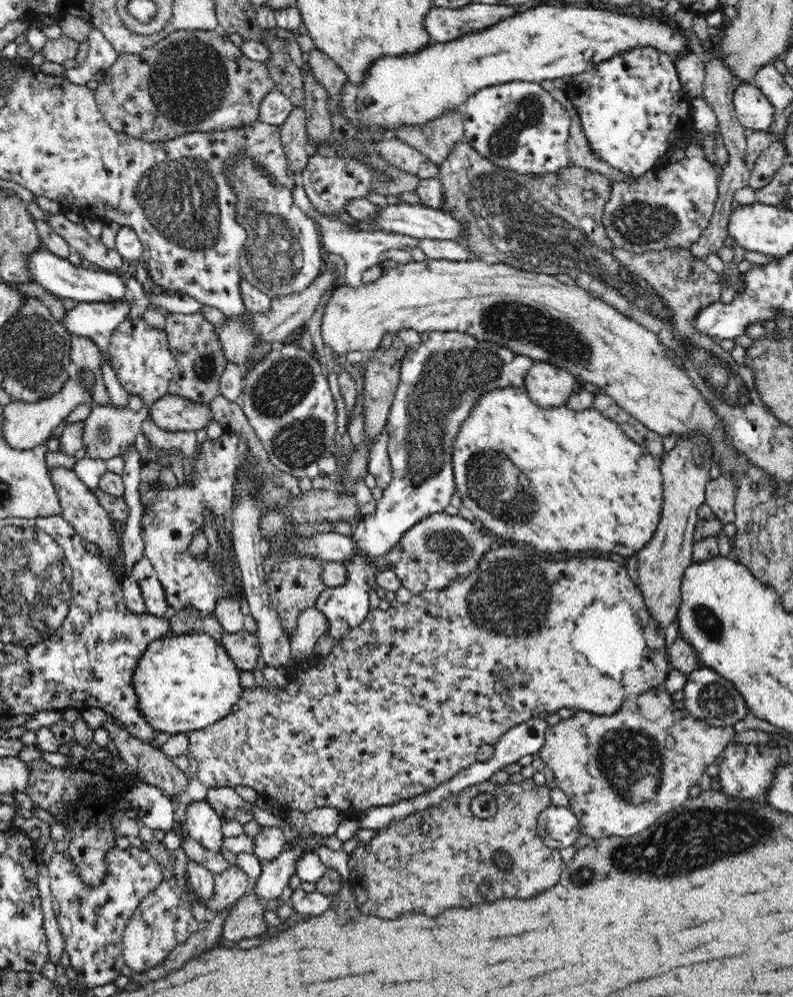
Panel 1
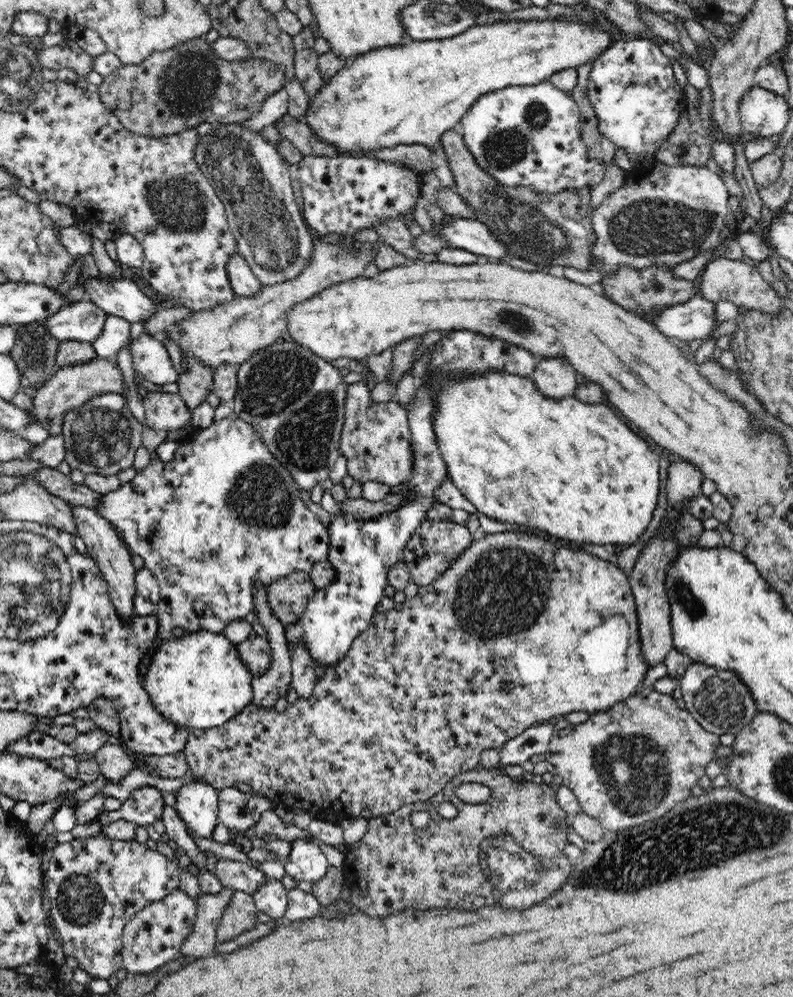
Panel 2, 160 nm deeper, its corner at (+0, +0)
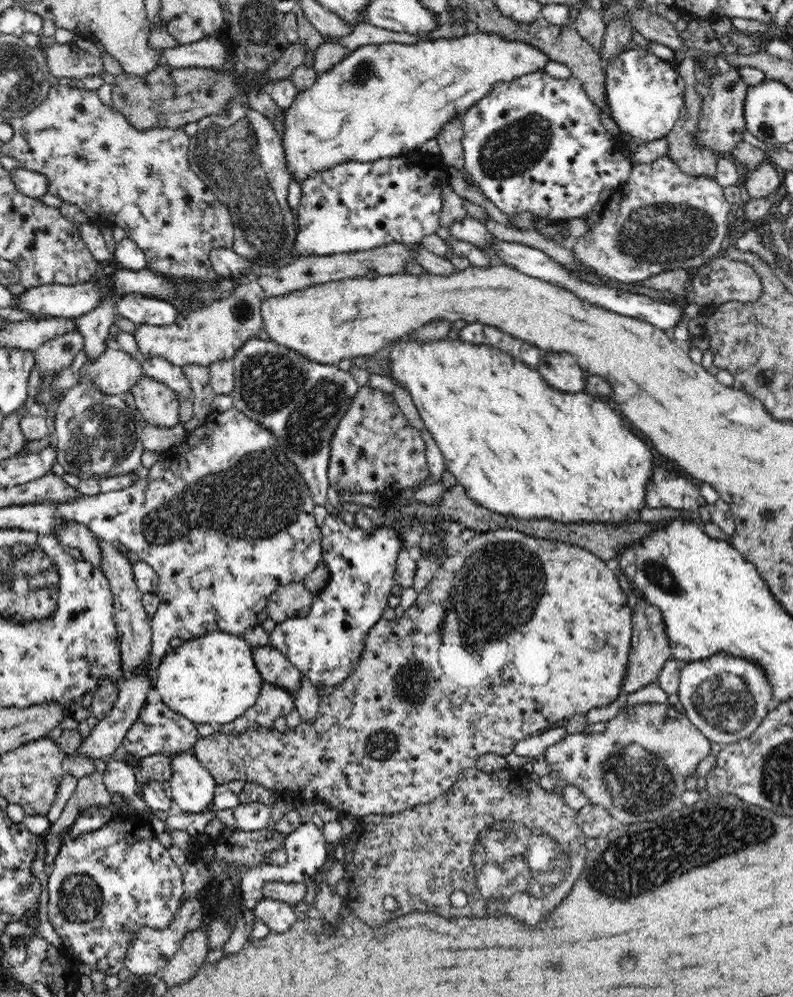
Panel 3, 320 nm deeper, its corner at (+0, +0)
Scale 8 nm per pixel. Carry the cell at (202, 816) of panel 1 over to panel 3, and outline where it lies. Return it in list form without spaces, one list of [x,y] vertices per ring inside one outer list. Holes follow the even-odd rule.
[[[192,750],[173,754],[170,758],[171,798],[185,813],[198,814],[206,811],[215,797],[215,778],[196,759]]]

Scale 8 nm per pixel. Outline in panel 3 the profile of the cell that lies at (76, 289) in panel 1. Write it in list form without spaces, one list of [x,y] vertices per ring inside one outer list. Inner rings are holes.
[[[124,294],[115,302],[117,314],[136,325],[172,326],[180,317],[178,310],[168,301],[143,294]]]

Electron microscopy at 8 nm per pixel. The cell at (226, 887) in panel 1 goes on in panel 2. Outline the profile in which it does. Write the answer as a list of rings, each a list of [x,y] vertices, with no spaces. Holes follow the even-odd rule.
[[[223,888],[218,894],[200,894],[195,900],[197,917],[193,931],[183,940],[179,956],[185,956],[194,962],[215,953],[217,926],[233,892],[231,888]]]

